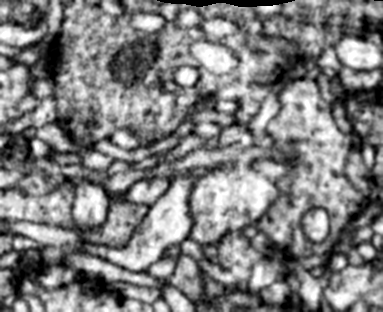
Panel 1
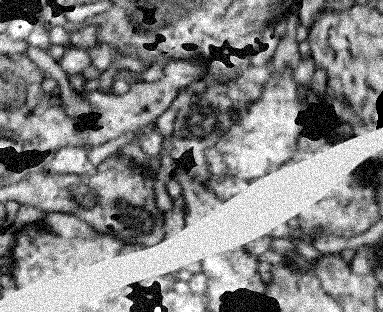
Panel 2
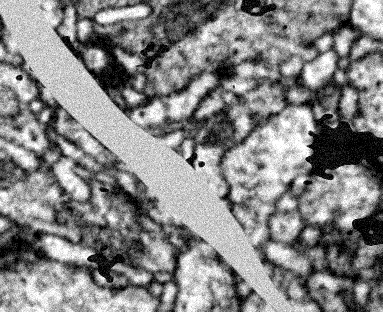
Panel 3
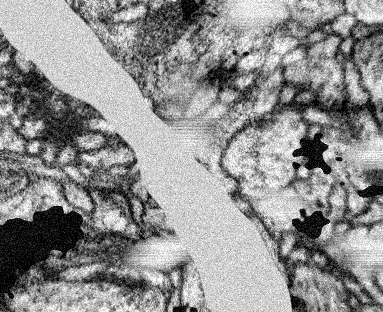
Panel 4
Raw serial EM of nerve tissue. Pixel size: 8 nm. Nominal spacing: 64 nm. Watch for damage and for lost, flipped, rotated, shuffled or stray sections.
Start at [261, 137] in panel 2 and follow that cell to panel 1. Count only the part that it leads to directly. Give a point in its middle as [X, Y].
[236, 196]

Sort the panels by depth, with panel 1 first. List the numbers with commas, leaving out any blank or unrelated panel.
1, 4, 3, 2

